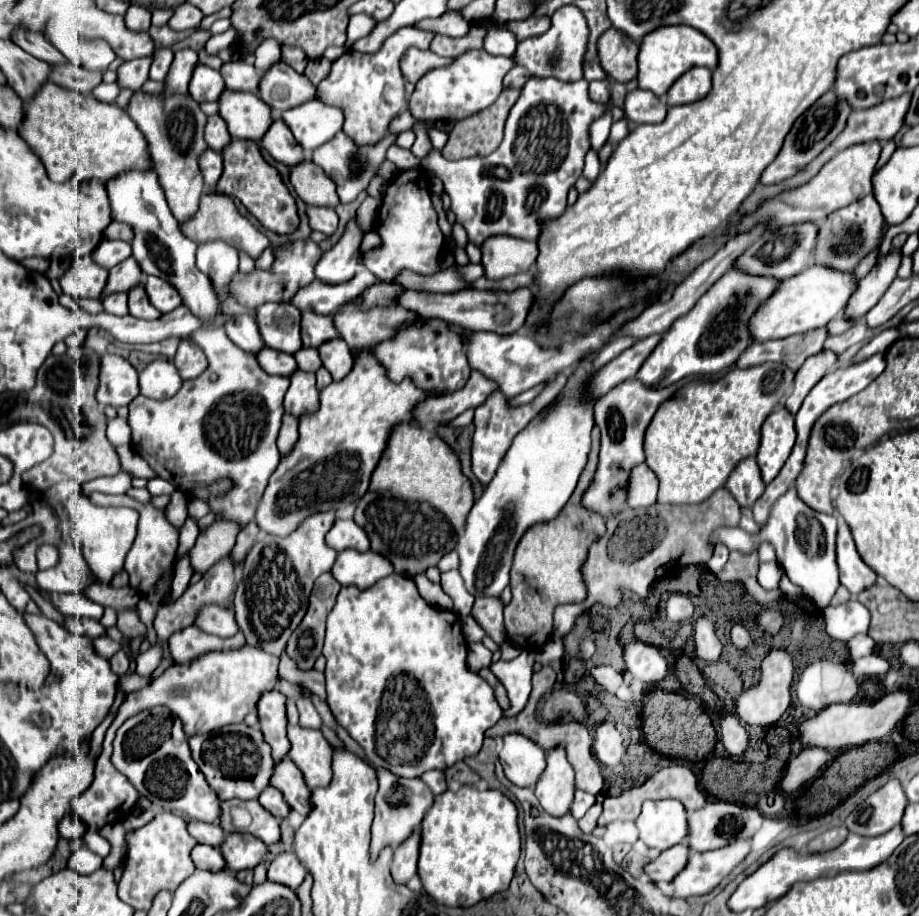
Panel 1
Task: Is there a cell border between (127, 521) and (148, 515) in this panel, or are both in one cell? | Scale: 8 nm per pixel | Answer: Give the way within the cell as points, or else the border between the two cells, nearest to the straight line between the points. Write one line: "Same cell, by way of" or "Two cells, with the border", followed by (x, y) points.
Two cells, with the border (93, 502), (101, 507), (128, 507), (138, 511), (139, 522), (136, 537), (125, 561)

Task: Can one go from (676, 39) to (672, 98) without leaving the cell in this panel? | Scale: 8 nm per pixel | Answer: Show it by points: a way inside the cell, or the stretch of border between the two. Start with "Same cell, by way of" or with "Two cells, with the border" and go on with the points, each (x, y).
Two cells, with the border (665, 99), (673, 83), (676, 83), (677, 79), (680, 79), (681, 75), (684, 75), (691, 67), (703, 66), (712, 70)

